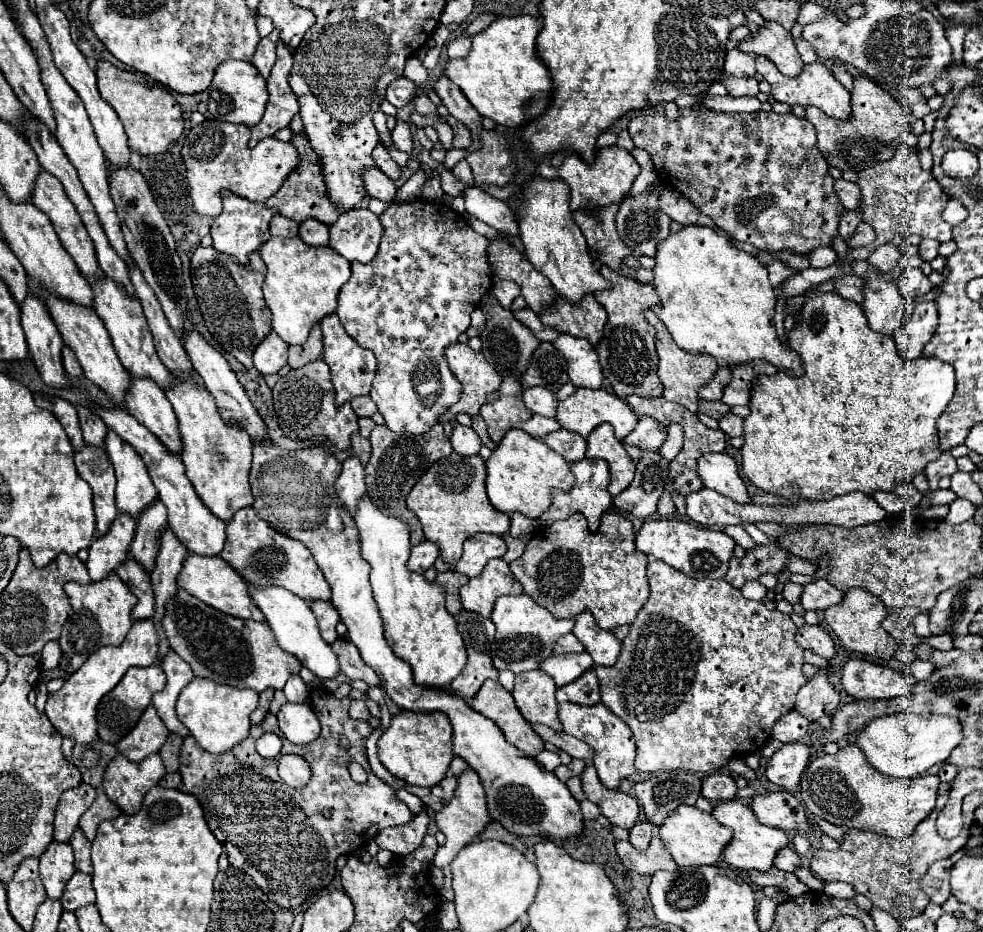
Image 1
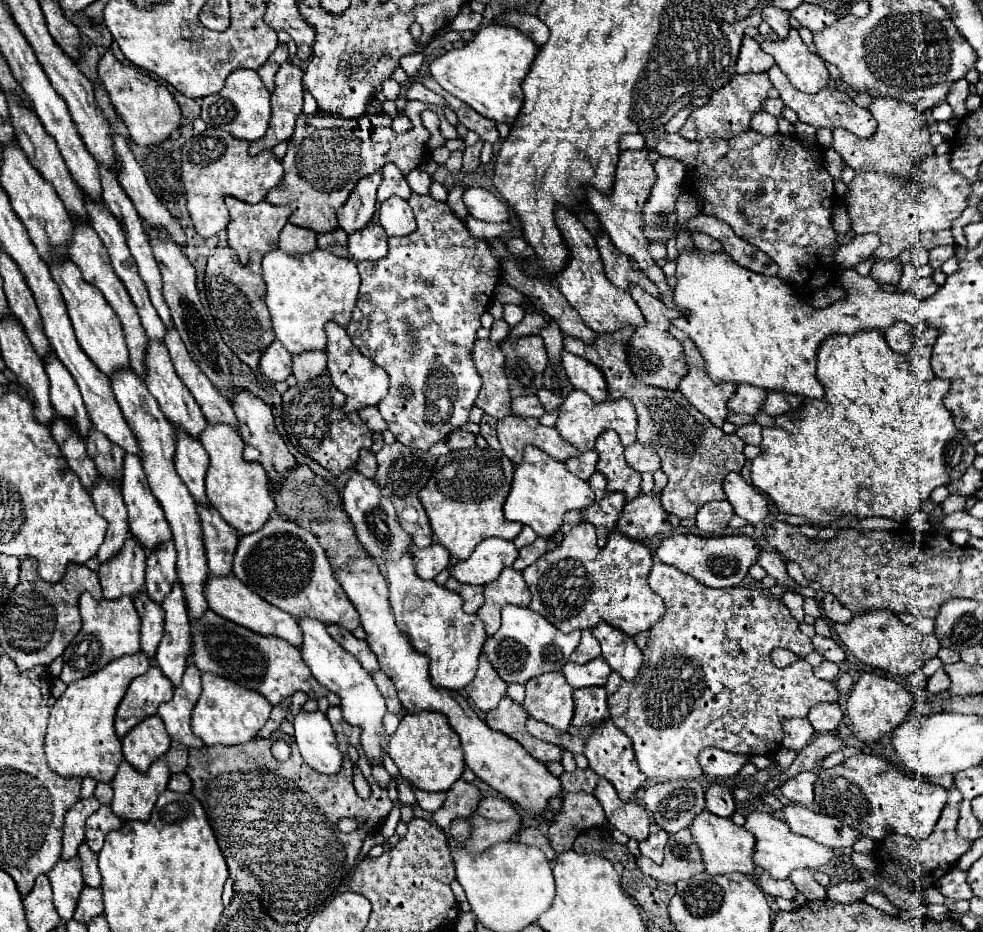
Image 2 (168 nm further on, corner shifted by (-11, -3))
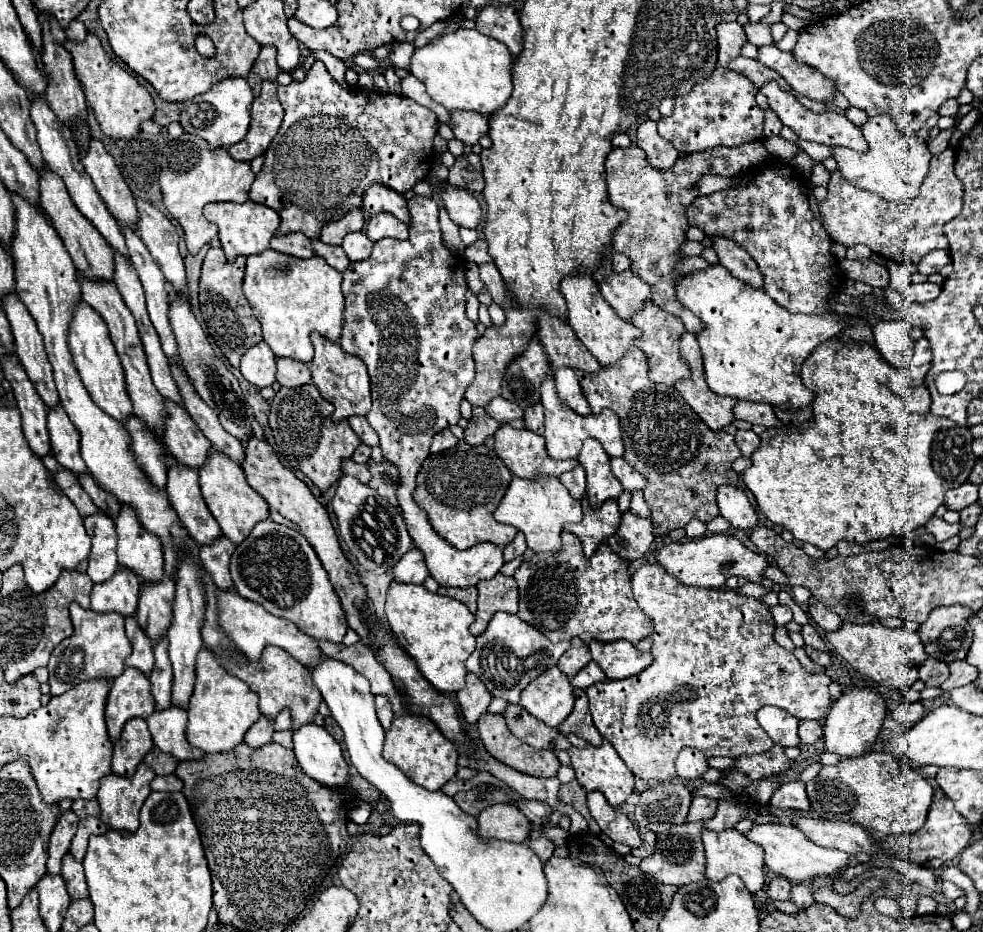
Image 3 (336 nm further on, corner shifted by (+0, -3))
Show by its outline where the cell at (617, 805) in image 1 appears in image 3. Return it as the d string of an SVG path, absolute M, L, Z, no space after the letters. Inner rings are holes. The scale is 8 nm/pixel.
M588 792L588 808L600 830L608 834L614 842L622 842L630 848L642 846L638 828L628 820L624 812L612 808L600 792Z

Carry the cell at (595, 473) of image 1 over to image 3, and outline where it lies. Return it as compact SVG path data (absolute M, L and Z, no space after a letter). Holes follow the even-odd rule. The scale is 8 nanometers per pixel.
M584 496L582 508L584 508L584 520L580 524L566 524L564 530L572 532L574 536L580 538L580 542L584 546L584 554L590 558L596 552L596 548L618 530L622 514L614 500L606 500L598 510L594 510L594 508L590 508L590 504Z

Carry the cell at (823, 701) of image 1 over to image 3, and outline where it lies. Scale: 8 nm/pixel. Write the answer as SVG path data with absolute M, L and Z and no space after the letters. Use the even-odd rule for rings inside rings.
M802 720L798 726L798 738L800 744L814 744L822 738L822 726L816 720Z

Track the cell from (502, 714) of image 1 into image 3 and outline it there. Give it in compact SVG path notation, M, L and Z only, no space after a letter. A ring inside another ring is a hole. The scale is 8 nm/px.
M484 714L478 720L478 734L488 754L502 764L538 778L552 778L558 774L560 762L552 750L534 750L518 740L506 726L504 716Z

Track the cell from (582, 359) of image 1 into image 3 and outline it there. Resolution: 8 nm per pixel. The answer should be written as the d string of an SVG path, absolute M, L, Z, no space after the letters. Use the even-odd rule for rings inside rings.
M558 368L554 370L554 382L556 382L556 392L560 396L562 402L568 404L568 408L572 408L574 412L578 412L580 416L588 416L590 414L590 406L588 400L576 380L576 374L570 368Z

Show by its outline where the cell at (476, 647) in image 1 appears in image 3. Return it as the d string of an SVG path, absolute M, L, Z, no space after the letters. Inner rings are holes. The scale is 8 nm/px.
M474 674L466 676L466 686L456 694L456 698L458 698L464 720L470 724L478 722L478 718L486 712L490 700L492 700L492 696L488 694L482 680L478 680L478 676L474 676Z

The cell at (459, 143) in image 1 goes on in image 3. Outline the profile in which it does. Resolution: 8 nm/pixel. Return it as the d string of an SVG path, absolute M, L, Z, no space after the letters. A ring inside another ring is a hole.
M470 152L470 154L462 154L460 158L456 158L456 162L448 174L448 184L466 188L470 192L482 192L484 178L482 178L480 156Z

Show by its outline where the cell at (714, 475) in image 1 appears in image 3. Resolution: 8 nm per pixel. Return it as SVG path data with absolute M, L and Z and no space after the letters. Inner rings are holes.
M722 486L718 488L716 502L720 508L720 516L724 516L732 524L732 528L752 530L758 524L756 510L752 508L742 490L734 486Z

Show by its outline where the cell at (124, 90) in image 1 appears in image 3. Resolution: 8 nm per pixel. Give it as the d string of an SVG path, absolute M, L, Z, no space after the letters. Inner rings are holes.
M92 32L86 34L84 42L66 40L66 50L72 54L74 72L78 72L78 80L82 80L82 88L86 92L86 100L100 122L100 128L110 138L126 138L134 136L140 130L140 122L154 116L154 102L148 90L138 84L138 80L122 68L110 54L104 52L100 38Z

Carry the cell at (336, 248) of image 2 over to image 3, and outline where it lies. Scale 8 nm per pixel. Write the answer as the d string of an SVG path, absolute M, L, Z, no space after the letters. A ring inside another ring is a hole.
M318 238L312 240L312 246L314 246L314 252L316 252L318 256L322 256L322 258L324 258L332 268L336 268L338 272L344 272L344 270L350 266L350 260L348 260L346 252L342 252L340 246L328 246L328 244L324 244L324 242L318 240Z

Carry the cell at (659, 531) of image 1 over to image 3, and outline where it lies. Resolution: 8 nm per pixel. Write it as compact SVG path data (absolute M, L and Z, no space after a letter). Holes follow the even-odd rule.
M712 534L700 540L688 542L672 542L664 546L658 554L658 564L664 566L674 578L690 586L704 586L704 588L720 588L726 584L730 576L742 576L748 582L760 584L764 578L764 570L768 568L768 558L764 554L756 554L748 550L740 540L734 536Z

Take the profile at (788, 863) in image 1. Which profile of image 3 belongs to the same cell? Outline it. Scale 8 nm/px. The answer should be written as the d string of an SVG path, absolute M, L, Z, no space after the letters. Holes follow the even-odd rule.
M794 884L794 886L792 886L792 898L790 898L790 900L792 900L796 906L800 906L800 908L808 908L808 906L814 904L814 896L812 896L810 888L804 886L804 884Z

